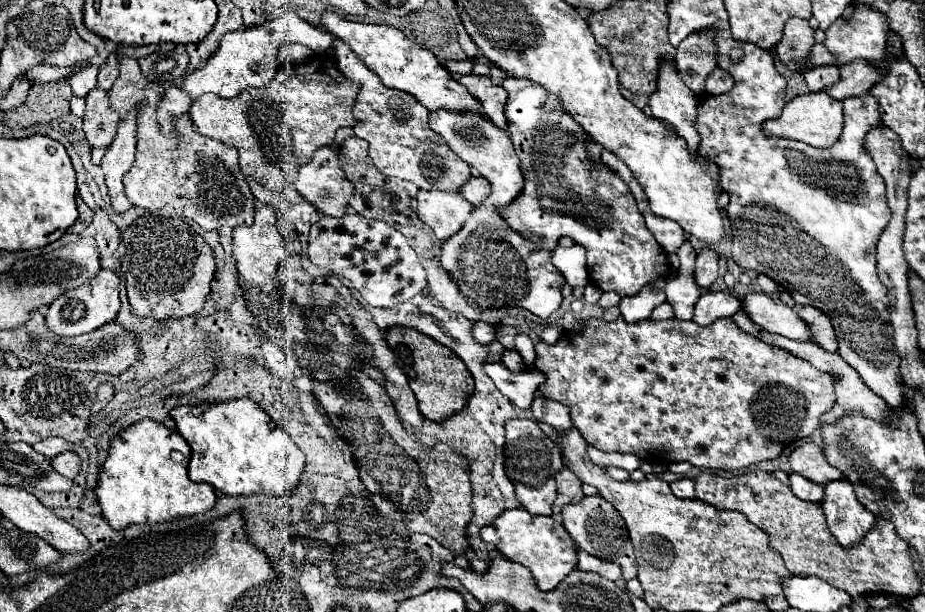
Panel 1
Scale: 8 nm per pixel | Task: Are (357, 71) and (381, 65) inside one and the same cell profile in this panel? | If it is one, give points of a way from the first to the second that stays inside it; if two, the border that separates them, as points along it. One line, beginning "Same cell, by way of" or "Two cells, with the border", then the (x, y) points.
Two cells, with the border (335, 38), (341, 39), (346, 43), (364, 62), (364, 65), (378, 75), (386, 87), (405, 91), (413, 95), (418, 100), (418, 103), (421, 103)

